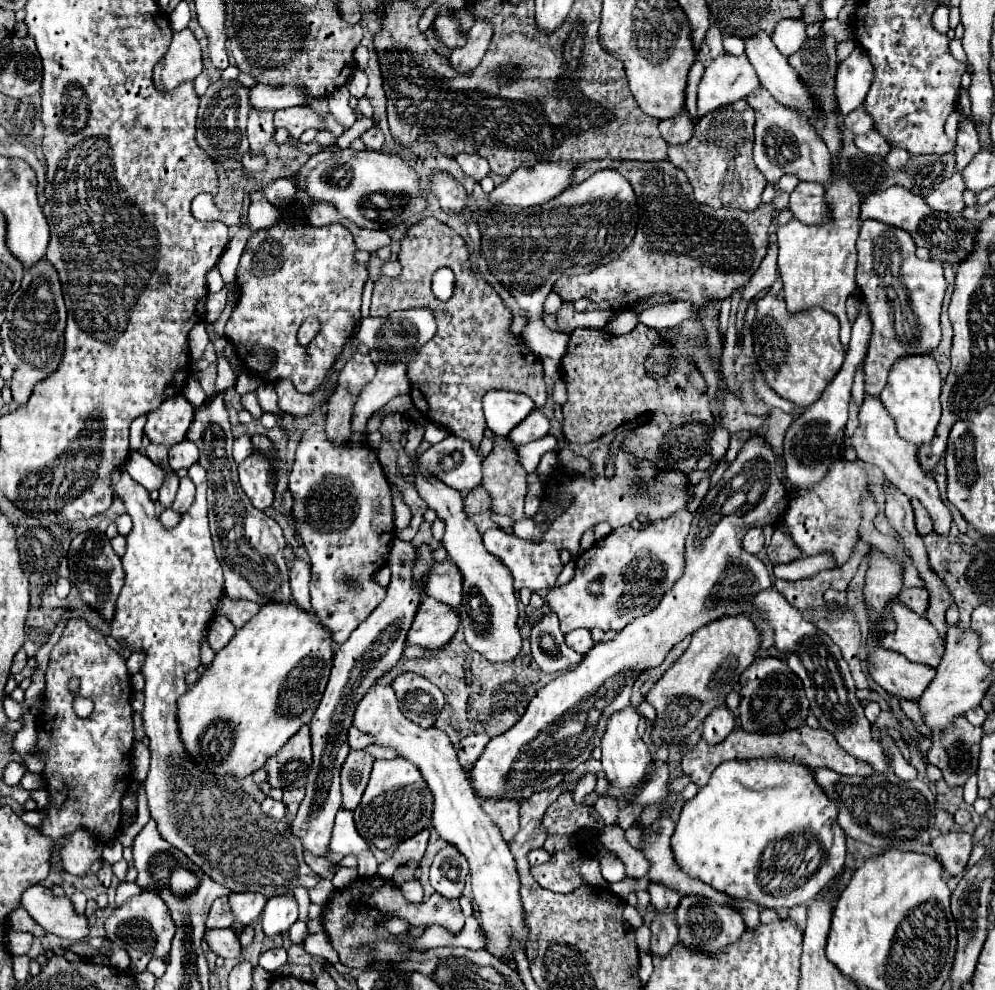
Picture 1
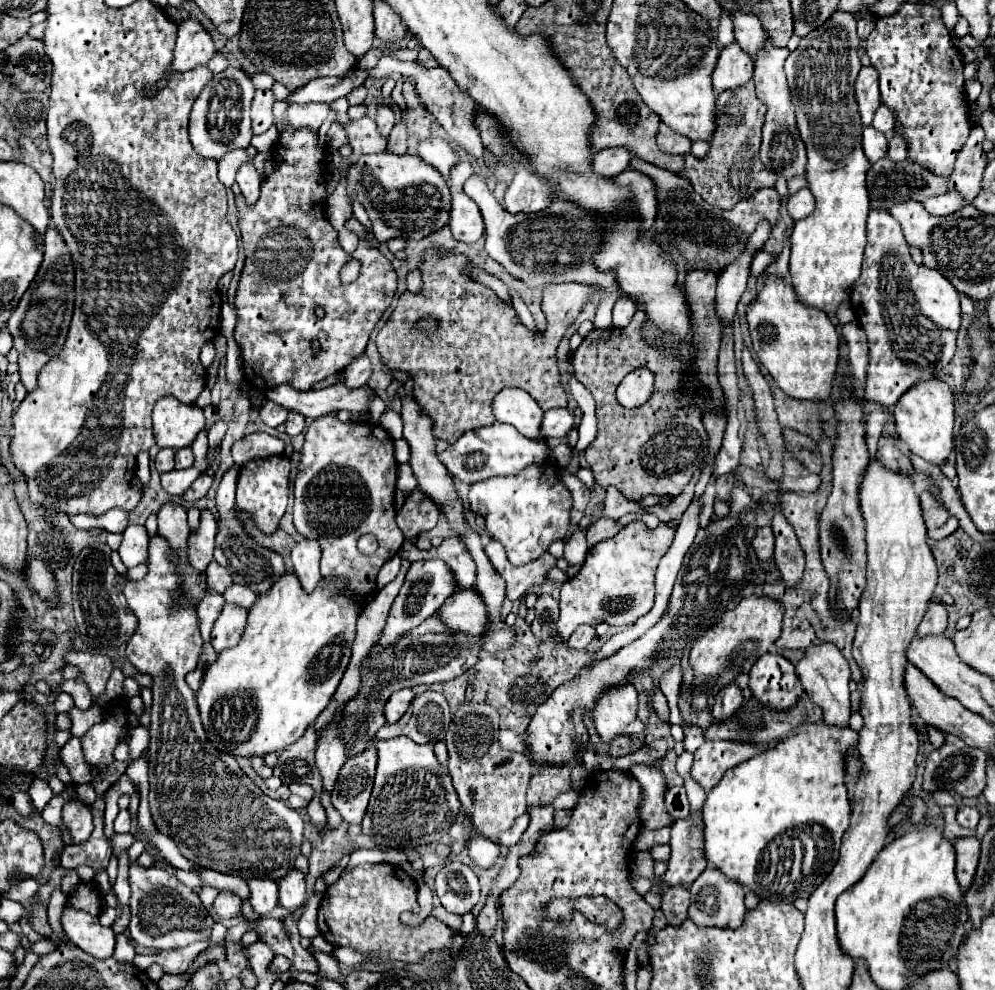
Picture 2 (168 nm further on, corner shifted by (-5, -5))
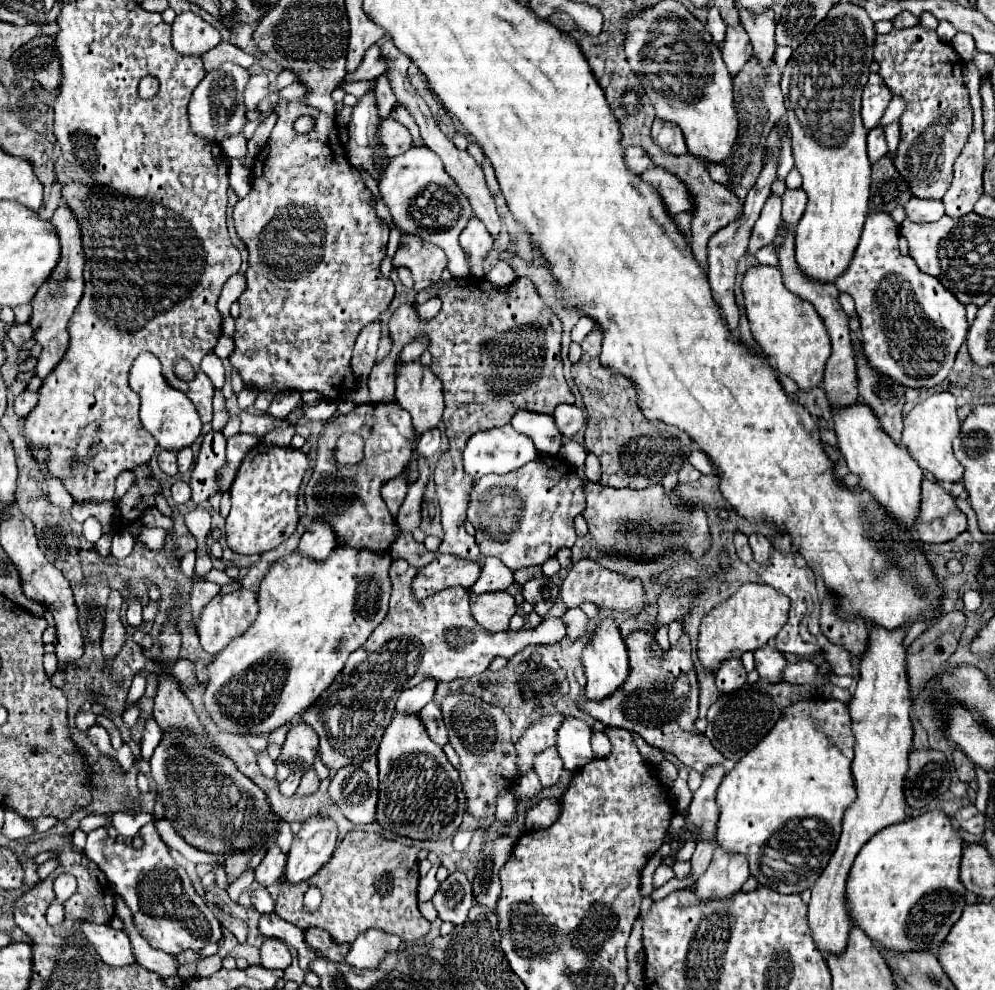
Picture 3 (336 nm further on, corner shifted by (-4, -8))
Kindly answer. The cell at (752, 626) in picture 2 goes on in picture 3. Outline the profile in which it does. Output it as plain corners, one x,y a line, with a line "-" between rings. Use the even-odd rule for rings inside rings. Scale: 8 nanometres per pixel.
761,583
741,585
727,601
719,603
703,617
697,643
697,655
701,663
707,669
717,671
719,663
723,663
725,659
741,657
745,651
755,651
767,645
767,641
773,639
785,625
787,613
789,613
789,599
783,593

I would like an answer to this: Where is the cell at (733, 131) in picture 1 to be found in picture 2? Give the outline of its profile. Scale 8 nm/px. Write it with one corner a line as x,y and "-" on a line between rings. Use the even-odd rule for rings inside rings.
752,82
736,90
726,90
718,96
716,128
714,136
710,138
710,152
704,158
686,154
682,172
708,204
722,210
732,210
740,200
746,200
746,196
758,192
758,188
774,188
776,174
766,170
758,158
764,114
766,106
756,98

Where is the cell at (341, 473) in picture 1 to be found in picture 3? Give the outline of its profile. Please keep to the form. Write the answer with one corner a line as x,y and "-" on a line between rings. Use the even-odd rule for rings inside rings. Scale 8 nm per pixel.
395,401
357,405
347,415
337,415
335,421
325,425
317,445
315,471
305,487
307,513
313,519
325,519
337,533
337,545
351,545
355,549
387,549
399,535
395,519
389,515
385,501
381,499
381,487
385,481
403,473
413,453
413,425
409,413
397,407
-
343,433
357,433
365,441
365,461
341,467
333,459
335,441

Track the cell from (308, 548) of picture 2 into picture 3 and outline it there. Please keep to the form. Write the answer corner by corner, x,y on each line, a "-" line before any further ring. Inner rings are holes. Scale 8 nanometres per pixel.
313,521
299,541
297,551
313,559
325,559
335,547
335,531
325,521

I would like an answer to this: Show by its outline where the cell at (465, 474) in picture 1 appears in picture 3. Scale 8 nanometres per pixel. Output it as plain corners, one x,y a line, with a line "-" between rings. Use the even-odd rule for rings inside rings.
503,425
497,429
475,433
463,451
465,473
469,473
475,481
487,473
509,473
513,469
523,467
525,463
529,463
533,459
537,459
537,449
535,449
533,441
527,435
515,431
511,425

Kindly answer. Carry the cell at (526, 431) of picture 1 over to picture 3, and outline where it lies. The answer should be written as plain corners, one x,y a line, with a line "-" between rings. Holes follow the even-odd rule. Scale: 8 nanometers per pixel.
561,405
561,407
557,407
553,417
555,417
557,427
561,429
561,433
565,437
575,435
585,423
585,413
579,407
575,407
575,405

